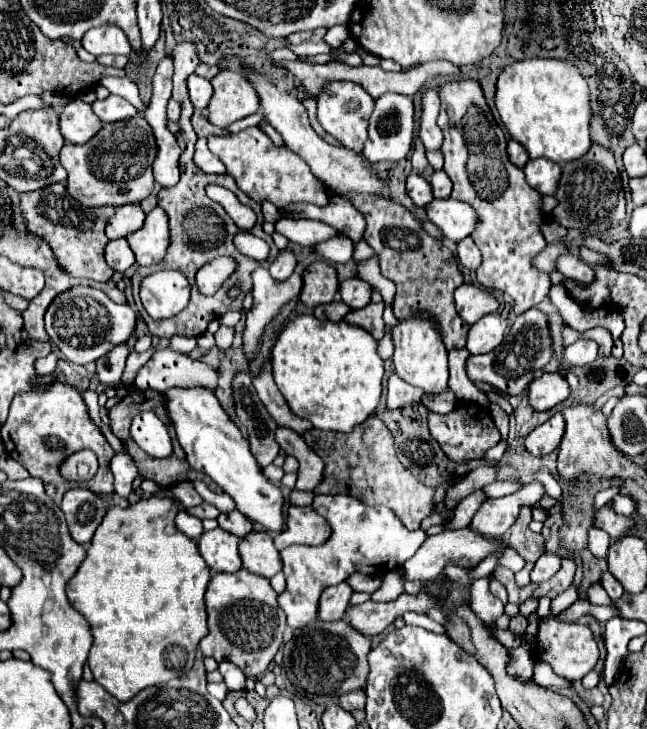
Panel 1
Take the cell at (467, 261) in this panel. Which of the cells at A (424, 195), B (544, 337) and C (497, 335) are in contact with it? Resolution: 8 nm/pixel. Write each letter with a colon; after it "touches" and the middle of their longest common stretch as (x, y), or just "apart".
A: apart
B: apart
C: apart

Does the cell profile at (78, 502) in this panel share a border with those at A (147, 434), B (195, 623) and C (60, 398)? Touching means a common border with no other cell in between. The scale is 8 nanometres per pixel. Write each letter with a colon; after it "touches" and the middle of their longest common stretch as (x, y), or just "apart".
A: apart
B: touches (103, 519)
C: touches (85, 488)

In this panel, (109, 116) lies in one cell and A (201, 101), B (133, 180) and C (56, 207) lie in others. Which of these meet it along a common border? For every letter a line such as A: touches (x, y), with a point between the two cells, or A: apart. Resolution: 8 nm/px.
A: apart
B: touches (121, 119)
C: apart

